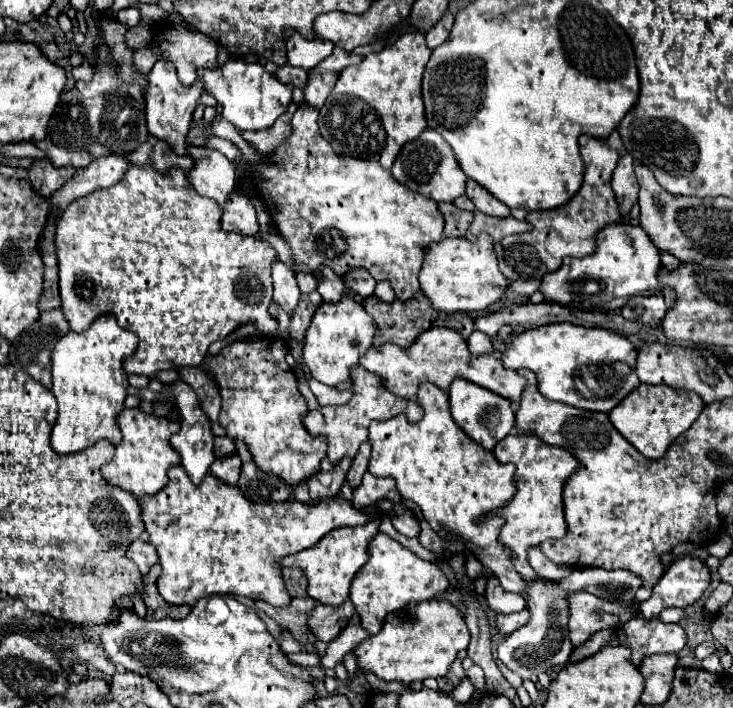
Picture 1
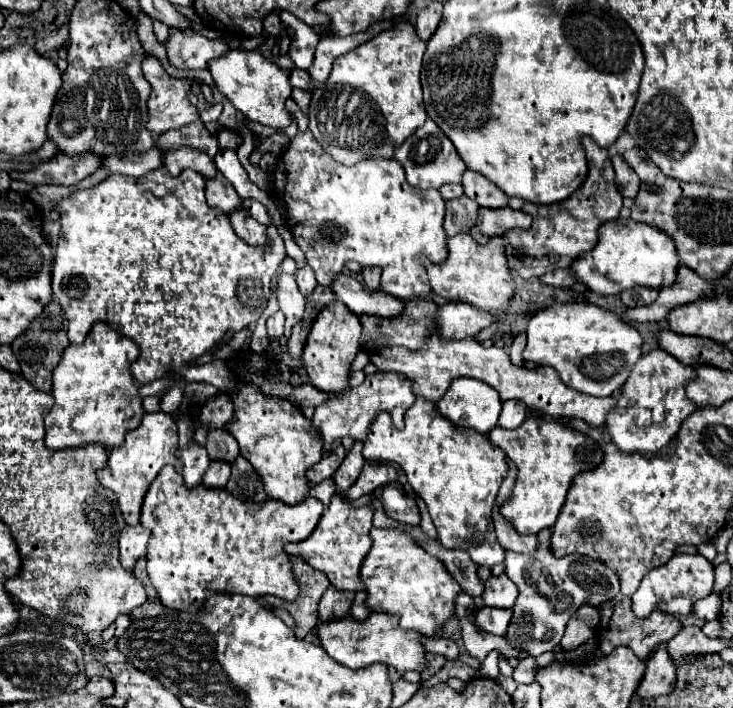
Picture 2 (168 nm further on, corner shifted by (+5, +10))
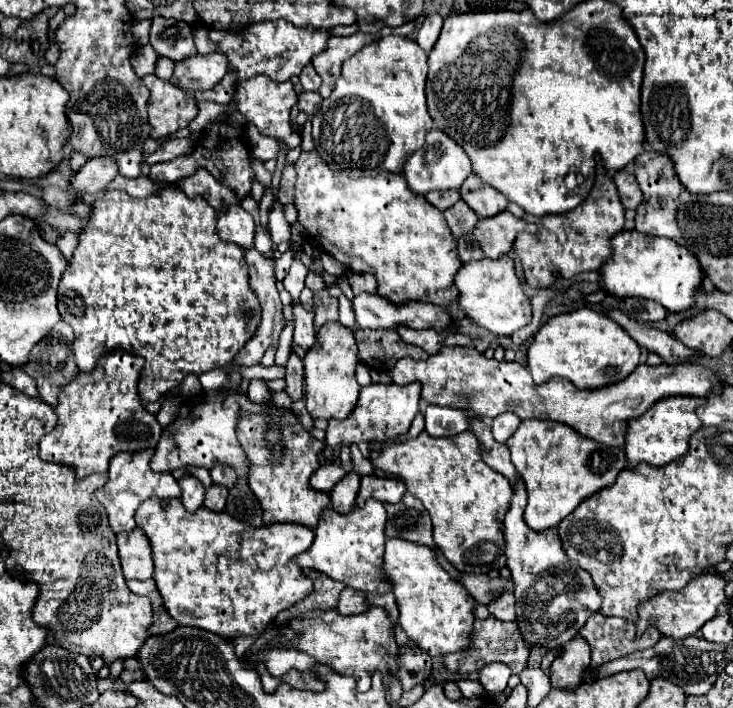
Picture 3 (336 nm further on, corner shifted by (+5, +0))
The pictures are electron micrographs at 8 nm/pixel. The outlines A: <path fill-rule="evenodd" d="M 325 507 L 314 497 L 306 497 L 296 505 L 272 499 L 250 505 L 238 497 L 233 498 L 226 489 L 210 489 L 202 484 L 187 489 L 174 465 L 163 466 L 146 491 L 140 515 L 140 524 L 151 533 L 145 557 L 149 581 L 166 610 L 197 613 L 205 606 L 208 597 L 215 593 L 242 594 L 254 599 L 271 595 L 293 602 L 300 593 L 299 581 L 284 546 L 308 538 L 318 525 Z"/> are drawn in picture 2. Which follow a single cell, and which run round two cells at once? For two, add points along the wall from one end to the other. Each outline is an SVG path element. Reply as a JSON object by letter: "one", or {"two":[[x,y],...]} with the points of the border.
{"A":"one"}

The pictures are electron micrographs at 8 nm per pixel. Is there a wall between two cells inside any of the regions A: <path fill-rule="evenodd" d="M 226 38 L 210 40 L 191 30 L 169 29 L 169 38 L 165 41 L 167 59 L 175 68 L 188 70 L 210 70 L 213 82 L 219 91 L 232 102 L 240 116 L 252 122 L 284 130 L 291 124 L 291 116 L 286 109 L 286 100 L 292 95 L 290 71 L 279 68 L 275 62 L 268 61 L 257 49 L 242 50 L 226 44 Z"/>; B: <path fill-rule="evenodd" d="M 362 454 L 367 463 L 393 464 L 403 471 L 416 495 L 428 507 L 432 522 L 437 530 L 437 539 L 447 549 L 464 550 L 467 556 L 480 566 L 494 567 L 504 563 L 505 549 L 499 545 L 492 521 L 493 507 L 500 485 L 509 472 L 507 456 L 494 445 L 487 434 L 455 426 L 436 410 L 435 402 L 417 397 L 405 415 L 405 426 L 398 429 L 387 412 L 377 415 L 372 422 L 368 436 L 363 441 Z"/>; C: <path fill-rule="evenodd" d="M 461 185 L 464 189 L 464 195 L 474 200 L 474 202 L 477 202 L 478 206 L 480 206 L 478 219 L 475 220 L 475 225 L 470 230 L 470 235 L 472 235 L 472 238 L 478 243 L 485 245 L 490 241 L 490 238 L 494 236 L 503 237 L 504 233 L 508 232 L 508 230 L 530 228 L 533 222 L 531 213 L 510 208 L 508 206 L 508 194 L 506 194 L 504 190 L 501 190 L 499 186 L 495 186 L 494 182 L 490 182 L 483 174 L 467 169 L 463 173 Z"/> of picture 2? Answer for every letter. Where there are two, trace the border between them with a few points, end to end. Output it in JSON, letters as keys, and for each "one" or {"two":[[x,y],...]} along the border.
{"A":{"two":[[232,48],[220,56],[214,57],[208,63],[208,68]]},"B":"one","C":{"two":[[507,206],[495,208],[480,207]]}}

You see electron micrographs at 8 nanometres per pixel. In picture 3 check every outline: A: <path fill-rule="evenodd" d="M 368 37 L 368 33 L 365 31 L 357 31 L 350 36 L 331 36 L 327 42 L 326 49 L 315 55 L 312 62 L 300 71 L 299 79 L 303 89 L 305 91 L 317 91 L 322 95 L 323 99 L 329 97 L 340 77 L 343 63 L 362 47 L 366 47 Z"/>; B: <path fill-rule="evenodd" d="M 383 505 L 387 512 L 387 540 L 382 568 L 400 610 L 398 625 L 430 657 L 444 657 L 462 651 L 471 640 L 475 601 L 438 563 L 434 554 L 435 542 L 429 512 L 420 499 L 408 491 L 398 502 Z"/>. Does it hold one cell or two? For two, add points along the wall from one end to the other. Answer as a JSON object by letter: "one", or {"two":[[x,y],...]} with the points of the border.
{"A":{"two":[[311,63],[321,79],[321,84],[317,91]]},"B":{"two":[[387,539],[390,537],[401,537],[428,545],[433,549]]}}

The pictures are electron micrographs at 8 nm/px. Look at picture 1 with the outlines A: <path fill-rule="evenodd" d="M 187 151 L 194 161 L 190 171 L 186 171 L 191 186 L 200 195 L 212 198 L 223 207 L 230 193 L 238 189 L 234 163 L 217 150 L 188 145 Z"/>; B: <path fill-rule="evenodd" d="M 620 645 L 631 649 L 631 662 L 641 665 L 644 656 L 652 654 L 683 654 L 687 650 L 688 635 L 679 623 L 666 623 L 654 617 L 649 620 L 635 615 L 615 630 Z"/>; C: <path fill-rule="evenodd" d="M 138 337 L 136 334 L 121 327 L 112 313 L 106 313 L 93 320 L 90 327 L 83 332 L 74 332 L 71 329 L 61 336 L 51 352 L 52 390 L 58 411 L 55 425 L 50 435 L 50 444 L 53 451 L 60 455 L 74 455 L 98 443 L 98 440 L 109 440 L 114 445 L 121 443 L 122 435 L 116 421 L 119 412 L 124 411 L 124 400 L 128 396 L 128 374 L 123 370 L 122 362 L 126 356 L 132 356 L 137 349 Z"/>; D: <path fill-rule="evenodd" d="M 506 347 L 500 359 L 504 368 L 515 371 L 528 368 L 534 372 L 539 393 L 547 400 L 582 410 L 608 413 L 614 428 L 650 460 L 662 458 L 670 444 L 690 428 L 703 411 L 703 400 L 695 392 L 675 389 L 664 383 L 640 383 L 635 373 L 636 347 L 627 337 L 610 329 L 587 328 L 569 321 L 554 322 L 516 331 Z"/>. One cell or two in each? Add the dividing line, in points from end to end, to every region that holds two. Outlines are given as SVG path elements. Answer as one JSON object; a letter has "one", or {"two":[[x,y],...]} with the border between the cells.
{"A":"one","B":"one","C":"one","D":{"two":[[640,383],[624,398],[608,413]]}}

